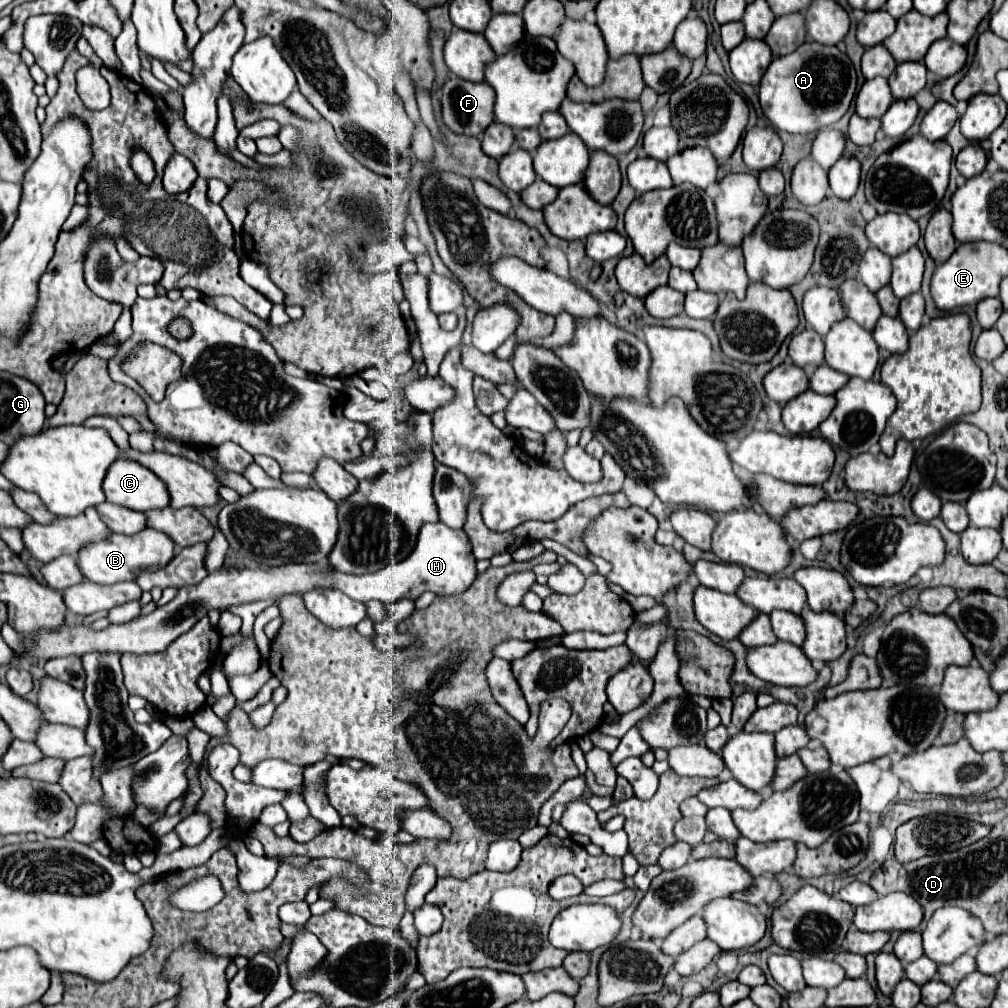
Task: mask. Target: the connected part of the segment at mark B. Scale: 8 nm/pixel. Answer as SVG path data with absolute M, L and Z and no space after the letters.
M143 529L137 535L117 535L113 533L109 539L91 543L77 555L77 565L81 573L99 585L115 585L121 581L135 581L141 571L153 571L165 567L175 557L175 543L171 537L163 535L155 529Z

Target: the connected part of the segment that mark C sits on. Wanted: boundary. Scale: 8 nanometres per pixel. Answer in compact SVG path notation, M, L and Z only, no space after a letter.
M119 457L107 471L103 491L107 501L133 511L151 511L169 505L167 487L141 463Z

